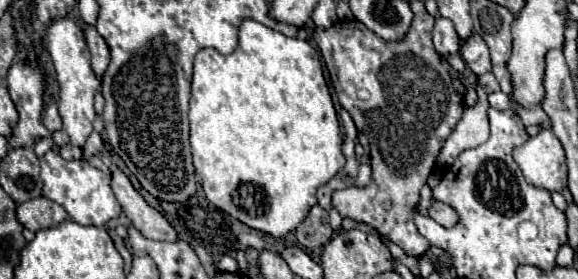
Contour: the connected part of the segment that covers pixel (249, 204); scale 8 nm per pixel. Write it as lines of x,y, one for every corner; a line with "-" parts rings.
243,20
241,32
239,32
239,46
233,54
223,56
213,48
205,48
195,56
195,70
193,70
193,88
191,88
191,110
189,110
189,122
191,122
191,146
193,146
193,164
197,168
197,174
201,178
201,186
205,190
205,196
209,202
213,202
219,210
231,214
233,218
241,220
249,228
267,232
275,238
281,238
289,232
293,232
309,214
309,210
317,204
317,188
327,184
343,166
345,166
345,156
343,156
341,145
343,136
337,120
337,112
333,108
333,100
323,76
321,68
321,58
317,50
299,38
289,38
273,28
267,28
265,24
257,20

